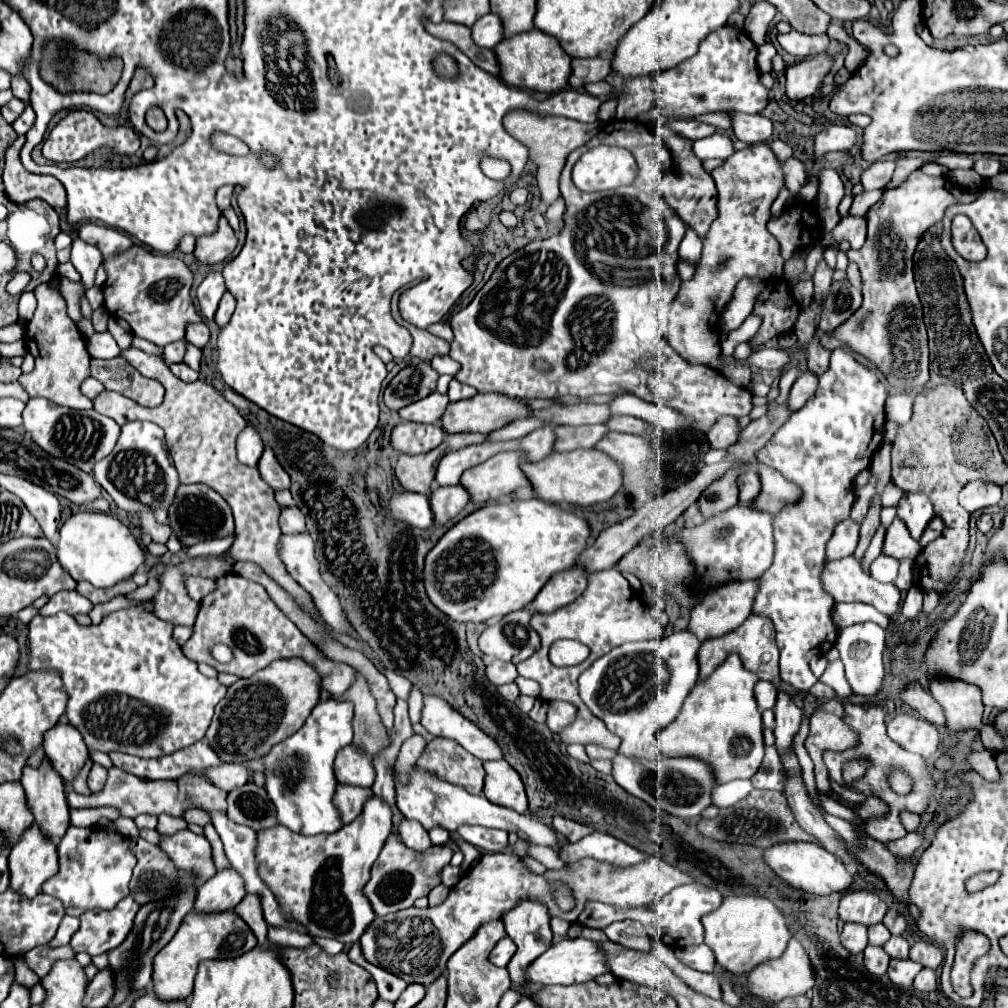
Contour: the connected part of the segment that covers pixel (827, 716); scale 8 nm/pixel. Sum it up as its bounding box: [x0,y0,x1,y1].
[805,708,857,804]

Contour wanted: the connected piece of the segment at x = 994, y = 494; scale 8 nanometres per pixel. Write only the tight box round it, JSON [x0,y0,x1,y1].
[959,480,1001,512]

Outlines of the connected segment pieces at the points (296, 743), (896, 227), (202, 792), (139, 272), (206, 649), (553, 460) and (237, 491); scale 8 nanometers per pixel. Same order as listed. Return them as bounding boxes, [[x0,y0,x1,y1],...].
[[265,702,353,836],[827,170,979,390],[67,768,227,818],[103,244,203,348],[183,572,353,694],[521,450,621,506],[93,348,313,616]]

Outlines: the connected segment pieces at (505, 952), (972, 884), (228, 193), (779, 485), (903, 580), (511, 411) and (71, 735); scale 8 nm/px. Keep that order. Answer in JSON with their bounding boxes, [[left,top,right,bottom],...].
[[489,938,515,966],[965,872,997,892],[217,186,235,210],[751,464,801,514],[893,560,913,590],[441,394,531,434],[43,724,89,782]]

